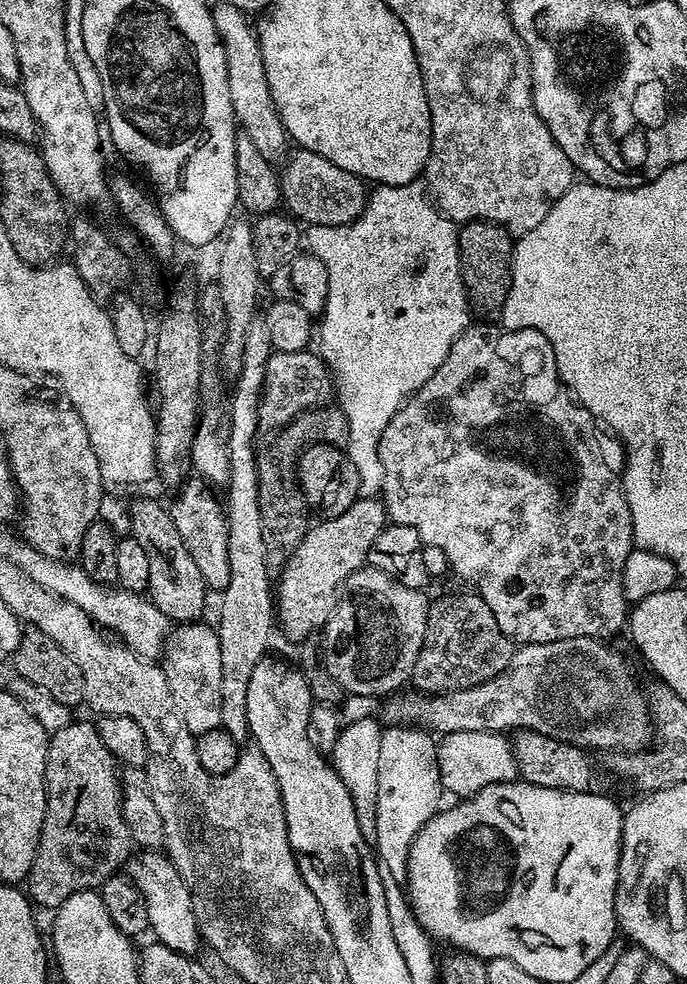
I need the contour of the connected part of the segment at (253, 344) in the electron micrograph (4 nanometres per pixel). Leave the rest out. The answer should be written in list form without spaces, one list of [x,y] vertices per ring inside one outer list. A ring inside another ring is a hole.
[[[256,318],[246,330],[240,371],[235,373],[236,385],[232,388],[232,405],[226,408],[230,476],[226,485],[226,515],[228,517],[228,573],[230,582],[223,588],[220,600],[220,645],[222,646],[222,722],[220,727],[241,746],[250,740],[246,718],[246,689],[254,666],[269,651],[272,628],[277,627],[274,603],[274,580],[270,575],[266,542],[262,538],[262,514],[258,510],[258,444],[256,432],[260,426],[260,395],[266,378],[266,362],[273,354],[270,334],[263,319]]]

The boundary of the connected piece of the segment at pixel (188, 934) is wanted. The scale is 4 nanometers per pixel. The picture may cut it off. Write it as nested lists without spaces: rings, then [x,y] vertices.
[[[160,850],[137,851],[126,865],[126,875],[134,882],[134,886],[138,886],[138,890],[142,890],[142,896],[146,898],[151,935],[156,935],[153,937],[159,943],[170,946],[170,950],[185,954],[195,953],[195,948],[202,944],[202,937],[196,921],[194,902],[182,874],[178,874],[167,855]]]

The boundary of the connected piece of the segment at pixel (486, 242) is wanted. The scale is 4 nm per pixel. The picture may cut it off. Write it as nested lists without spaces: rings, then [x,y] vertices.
[[[469,220],[459,225],[460,273],[468,295],[468,310],[473,317],[499,317],[512,281],[513,247],[514,237],[511,231],[500,224],[489,220]]]

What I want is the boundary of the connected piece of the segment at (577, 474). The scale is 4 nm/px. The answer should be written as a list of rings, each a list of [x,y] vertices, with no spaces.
[[[476,322],[469,326],[454,342],[454,346],[450,346],[450,354],[446,354],[442,366],[438,366],[438,370],[434,370],[434,374],[429,380],[413,396],[409,396],[408,401],[396,411],[394,418],[390,418],[390,426],[386,426],[386,430],[382,430],[382,438],[378,442],[378,458],[382,462],[382,486],[380,487],[380,491],[382,493],[384,509],[388,511],[388,518],[391,523],[410,526],[414,530],[418,530],[420,539],[424,544],[438,546],[446,554],[449,569],[453,573],[456,571],[462,579],[476,584],[472,586],[474,586],[478,595],[484,599],[486,606],[490,606],[490,614],[494,614],[494,622],[498,622],[498,630],[502,630],[502,634],[506,634],[509,640],[515,642],[517,645],[558,642],[562,638],[582,638],[583,636],[612,638],[608,636],[614,635],[619,628],[621,631],[625,627],[630,615],[630,601],[625,598],[624,591],[622,590],[622,566],[626,566],[626,558],[630,555],[634,547],[632,519],[628,513],[628,503],[624,497],[624,486],[622,483],[624,474],[624,446],[619,440],[605,434],[596,419],[581,404],[576,403],[572,393],[561,384],[560,376],[556,373],[554,350],[550,346],[546,334],[542,334],[538,330],[530,330],[529,328],[501,330],[499,327],[496,327],[497,329],[491,328],[488,324],[491,323]]]

